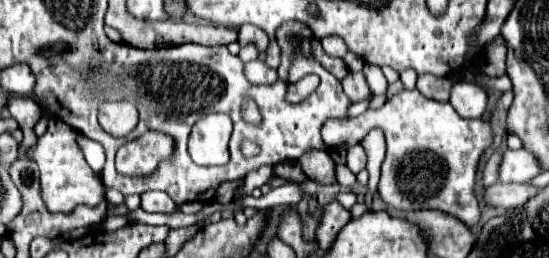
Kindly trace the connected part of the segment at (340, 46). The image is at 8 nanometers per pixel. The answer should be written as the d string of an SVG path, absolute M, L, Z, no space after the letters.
M329 36L321 39L321 45L329 55L342 58L347 53L347 45L339 36Z

